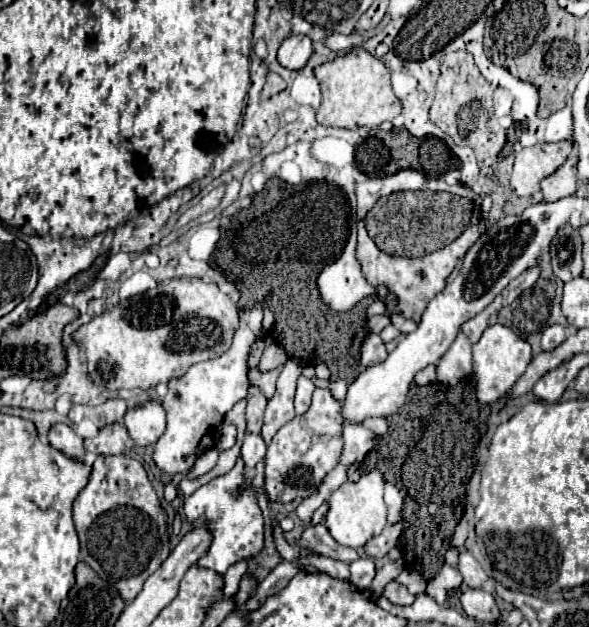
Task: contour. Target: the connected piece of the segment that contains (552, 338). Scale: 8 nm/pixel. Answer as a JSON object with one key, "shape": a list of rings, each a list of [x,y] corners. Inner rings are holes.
{"shape":[[[551,325],[543,331],[543,339],[541,339],[541,349],[543,351],[551,351],[557,345],[561,345],[567,339],[567,333],[561,325]]]}

